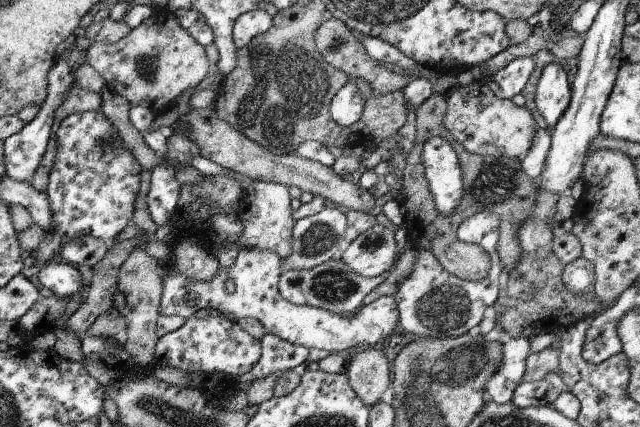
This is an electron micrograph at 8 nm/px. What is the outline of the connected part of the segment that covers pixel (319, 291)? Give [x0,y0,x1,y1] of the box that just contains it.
[279,258,396,316]

